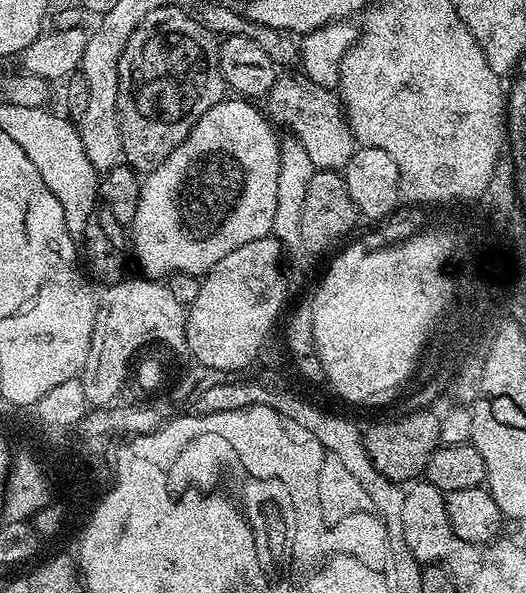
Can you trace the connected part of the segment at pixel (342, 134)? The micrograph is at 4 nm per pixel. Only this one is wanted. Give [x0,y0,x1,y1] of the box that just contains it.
[271,74,358,172]

